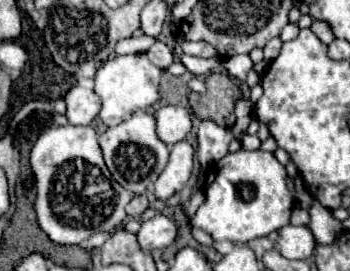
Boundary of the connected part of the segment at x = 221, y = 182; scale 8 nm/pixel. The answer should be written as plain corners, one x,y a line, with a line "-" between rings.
238,150
226,154
214,166
210,166
204,184
206,202
192,216
190,224
208,232
214,242
250,242
254,238
278,232
290,222
290,214
296,206
292,190
286,182
286,168
264,150

